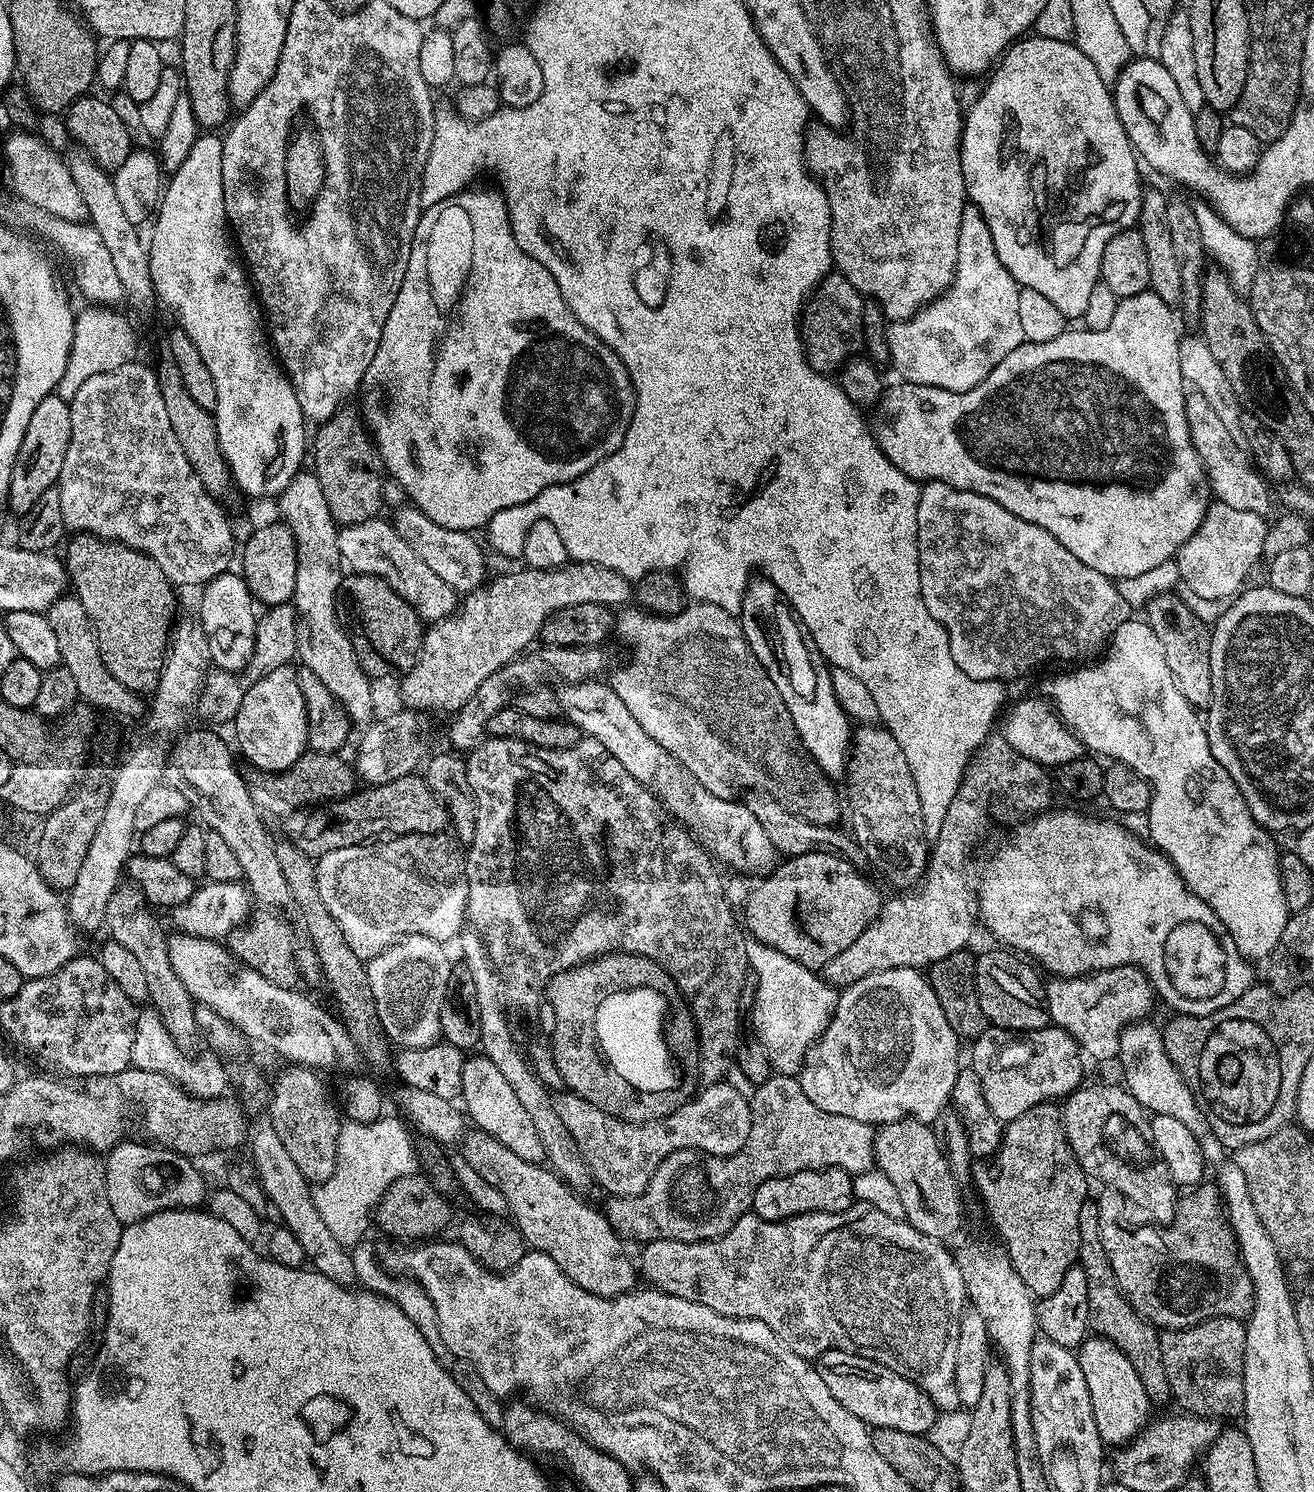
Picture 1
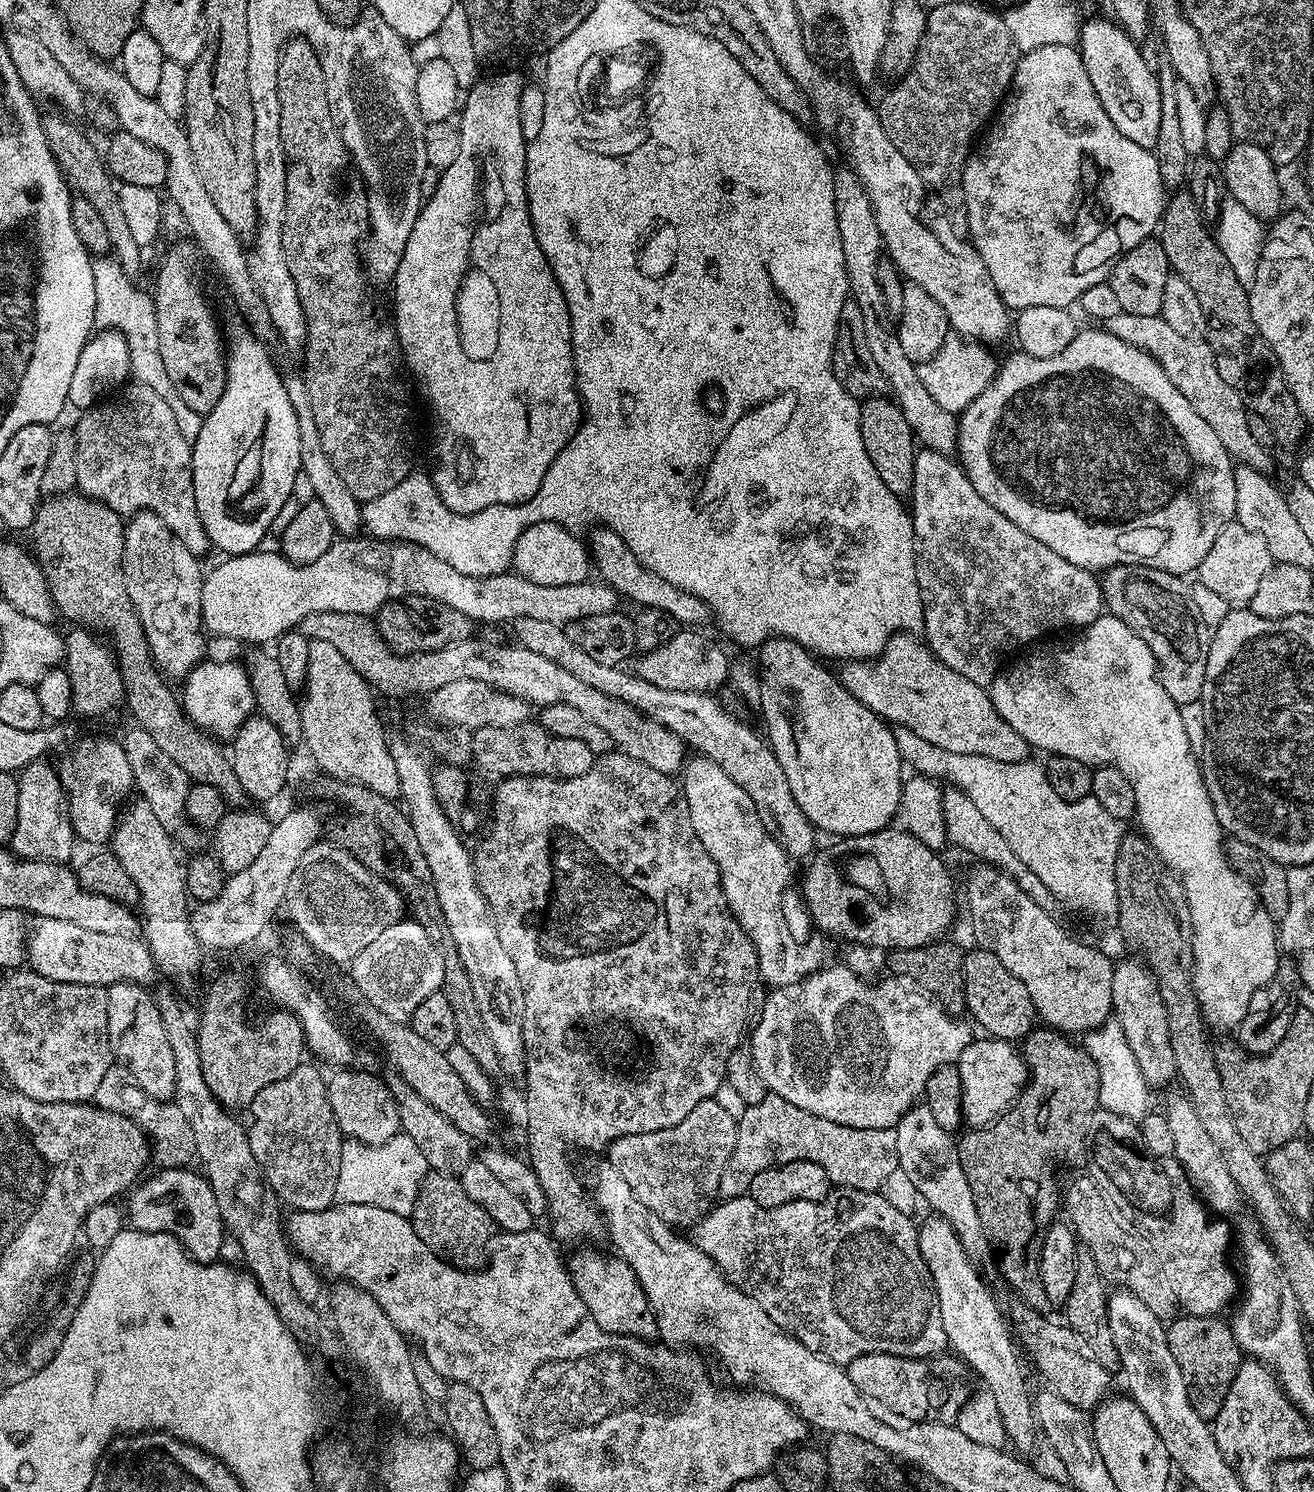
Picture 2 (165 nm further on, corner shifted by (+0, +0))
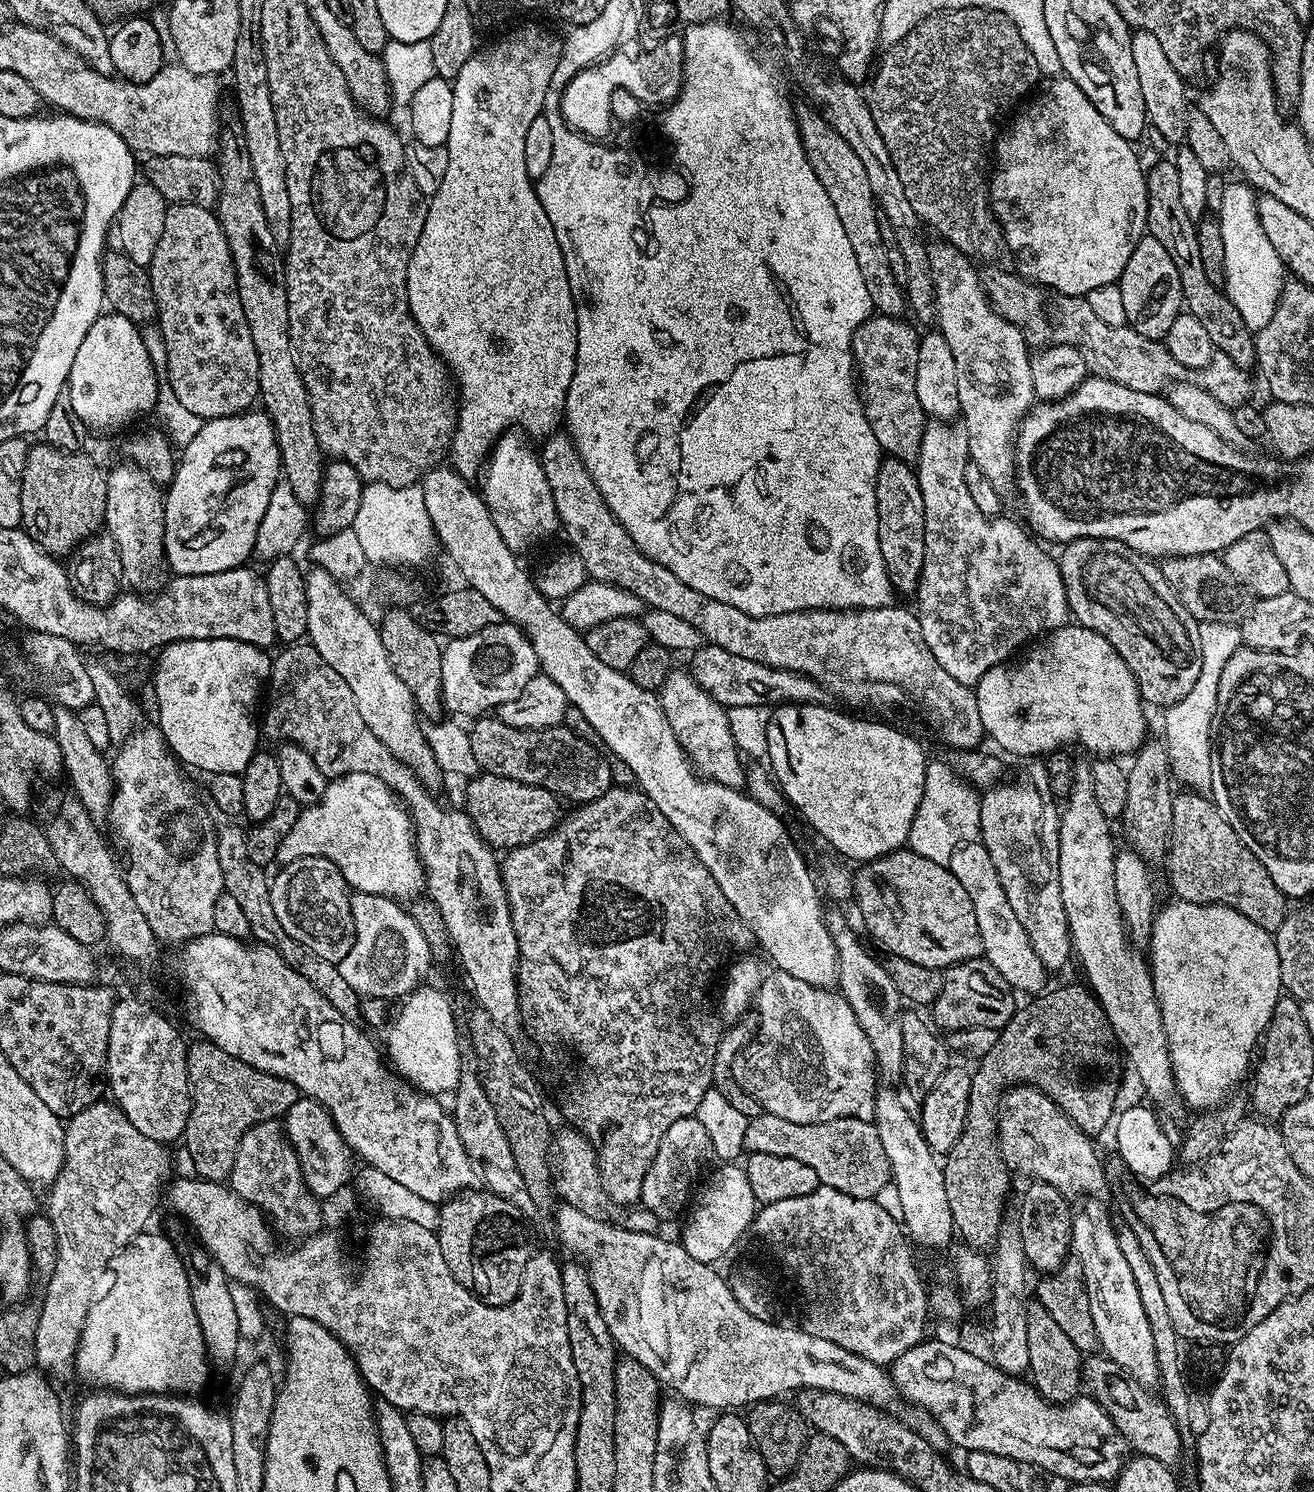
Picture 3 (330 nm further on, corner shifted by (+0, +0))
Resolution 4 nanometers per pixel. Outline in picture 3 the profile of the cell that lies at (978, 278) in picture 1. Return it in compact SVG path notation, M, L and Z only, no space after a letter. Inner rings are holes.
M948 422L925 423L920 453L914 461L926 518L926 550L920 584L914 593L914 611L922 626L922 638L934 658L942 662L942 670L958 682L975 686L986 670L1005 663L1013 653L1025 647L1023 644L1031 636L1049 634L1069 623L1070 613L1059 563L1053 557L1051 560L1035 544L1037 541L1014 521L986 517L974 506L964 477L969 463L963 427Z

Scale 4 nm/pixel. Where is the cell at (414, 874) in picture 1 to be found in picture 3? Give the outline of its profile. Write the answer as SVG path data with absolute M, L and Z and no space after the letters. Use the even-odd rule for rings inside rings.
M311 856L285 864L279 871L270 880L270 902L282 930L318 958L339 965L340 960L350 954L356 927L350 910L350 889L338 866L321 856Z

